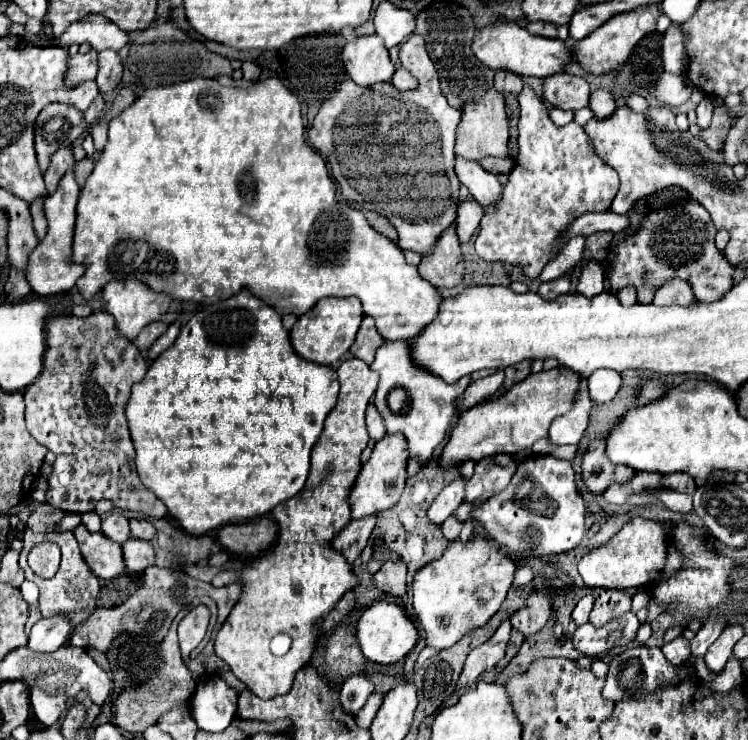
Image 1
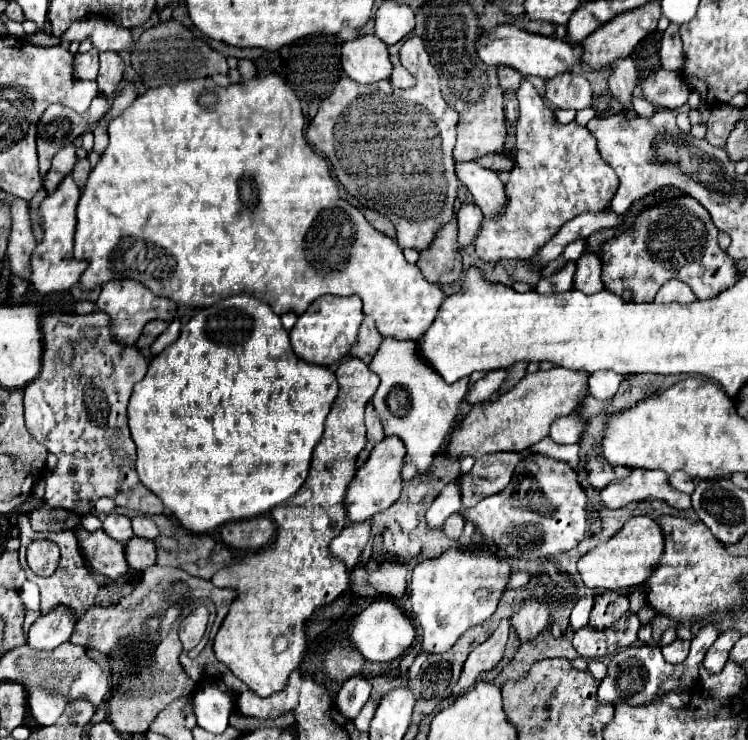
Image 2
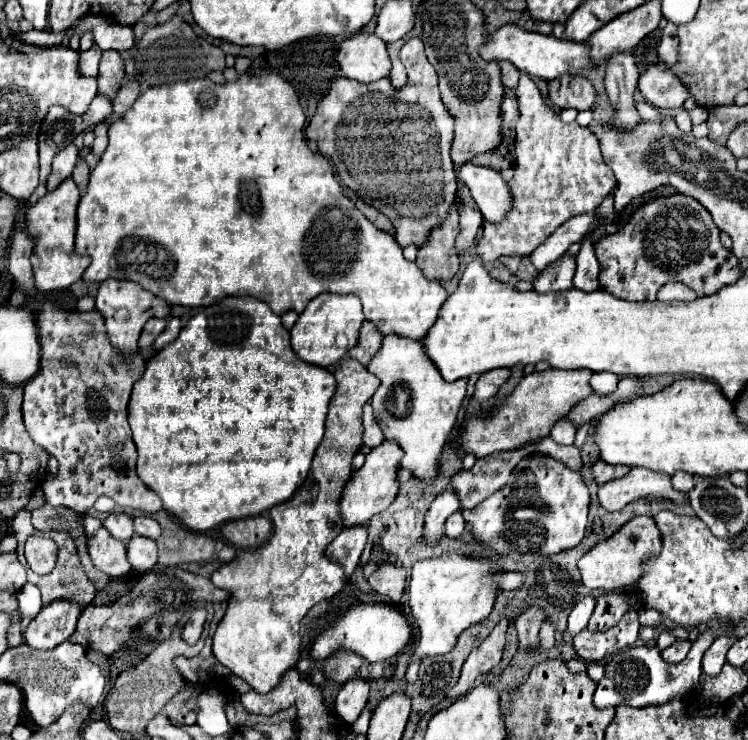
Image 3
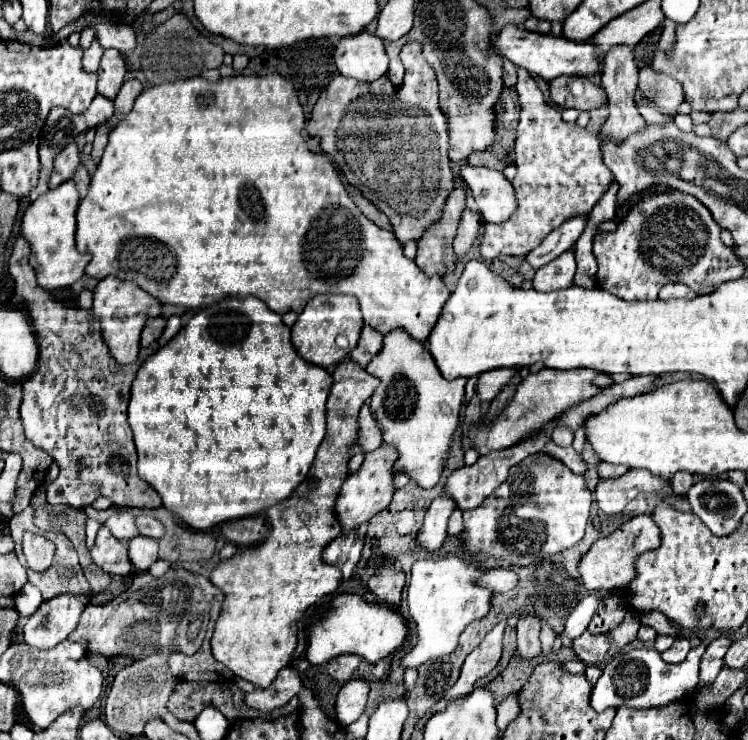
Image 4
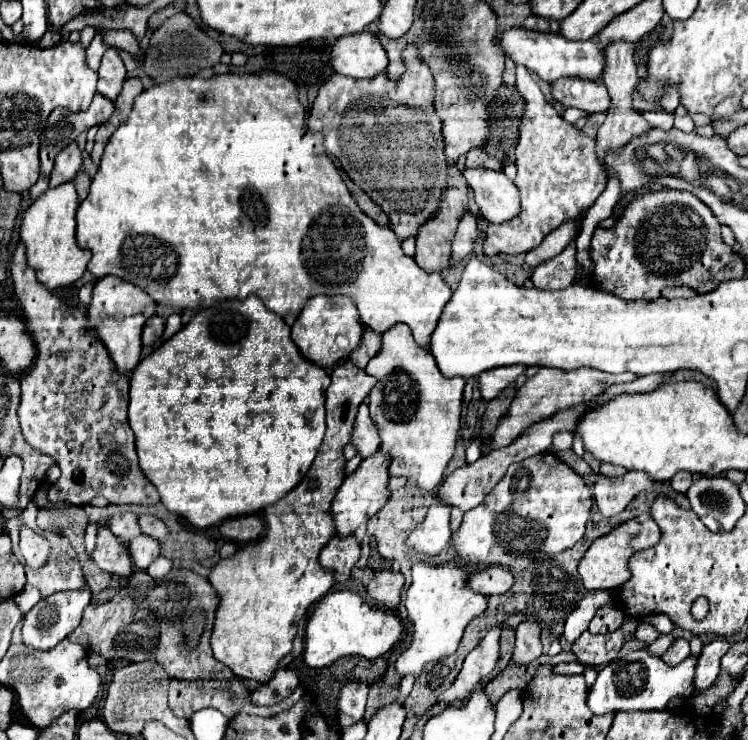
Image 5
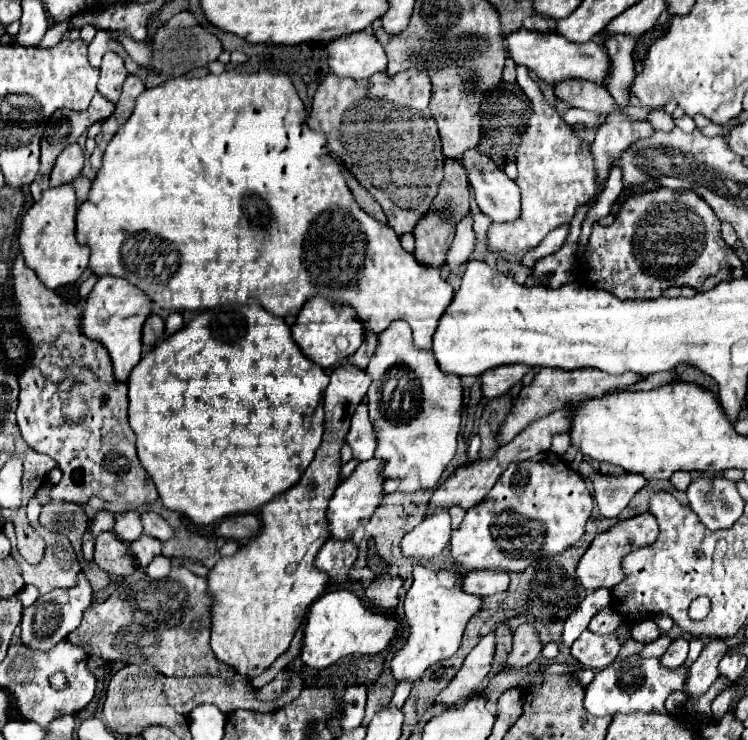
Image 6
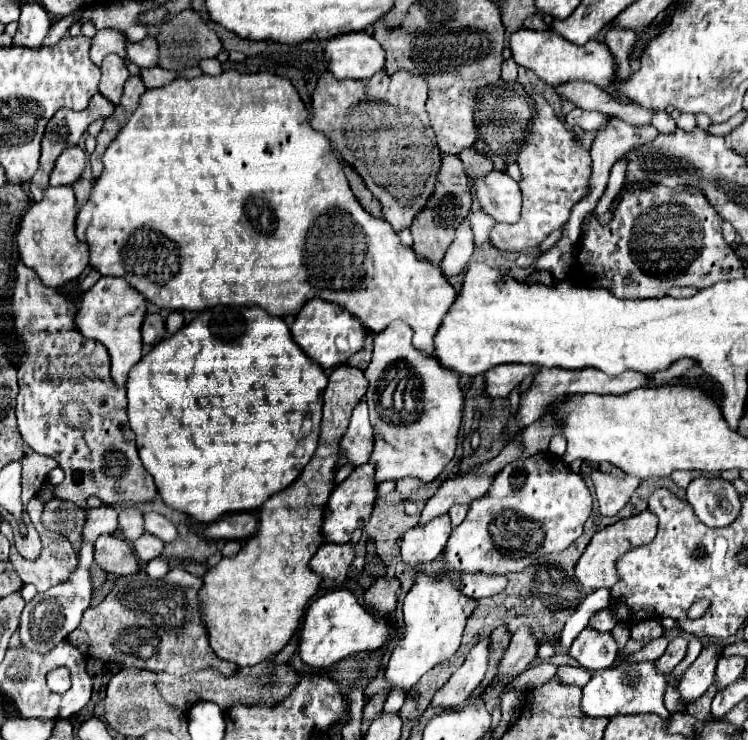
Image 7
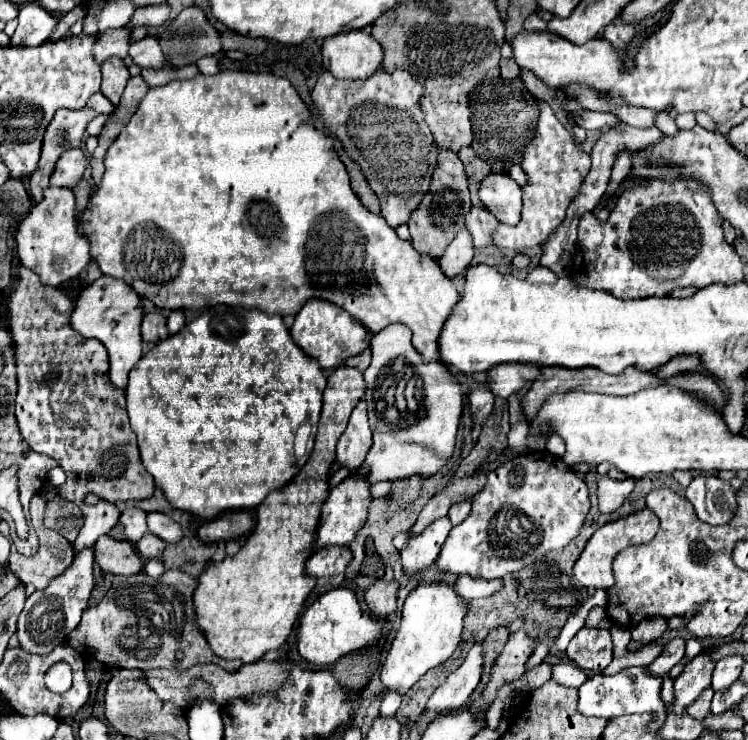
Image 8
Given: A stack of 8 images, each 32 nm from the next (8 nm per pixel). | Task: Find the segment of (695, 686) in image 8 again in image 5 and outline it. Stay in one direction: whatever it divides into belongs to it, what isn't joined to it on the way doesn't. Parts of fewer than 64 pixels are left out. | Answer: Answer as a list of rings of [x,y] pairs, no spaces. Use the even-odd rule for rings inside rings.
[[[716,638],[704,646],[704,650],[698,658],[694,690],[706,690],[714,684],[714,680],[718,678],[718,672],[720,672],[720,660],[728,648],[730,648],[730,644],[726,638]]]

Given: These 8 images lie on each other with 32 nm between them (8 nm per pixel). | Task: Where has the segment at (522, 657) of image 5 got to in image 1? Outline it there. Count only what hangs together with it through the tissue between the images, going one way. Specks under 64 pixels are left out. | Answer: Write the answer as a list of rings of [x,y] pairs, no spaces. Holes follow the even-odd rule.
[[[532,592],[528,596],[526,604],[510,616],[510,622],[524,636],[532,636],[546,626],[548,618],[550,618],[550,612],[552,612],[552,602],[550,602],[548,594]]]

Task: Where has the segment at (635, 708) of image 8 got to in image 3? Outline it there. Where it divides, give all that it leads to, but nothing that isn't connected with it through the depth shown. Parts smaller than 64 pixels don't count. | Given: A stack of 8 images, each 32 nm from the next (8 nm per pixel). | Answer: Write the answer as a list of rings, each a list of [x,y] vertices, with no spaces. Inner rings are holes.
[[[712,630],[700,632],[698,638],[694,640],[686,660],[682,660],[680,664],[664,662],[660,656],[660,650],[656,646],[628,648],[628,650],[614,654],[614,658],[610,658],[606,664],[606,676],[598,682],[598,688],[594,694],[594,704],[598,708],[618,706],[618,704],[644,708],[644,706],[664,704],[666,700],[670,700],[670,696],[684,696],[684,694],[692,692],[692,688],[696,688],[698,680],[700,680],[702,656],[710,648],[712,642],[714,642]]]

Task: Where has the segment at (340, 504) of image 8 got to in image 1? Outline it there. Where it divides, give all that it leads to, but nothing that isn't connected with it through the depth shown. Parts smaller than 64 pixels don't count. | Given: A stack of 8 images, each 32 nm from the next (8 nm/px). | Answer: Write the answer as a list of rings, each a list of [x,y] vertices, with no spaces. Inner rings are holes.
[[[400,432],[386,434],[380,442],[376,442],[370,460],[362,466],[362,470],[356,478],[356,484],[350,492],[350,504],[352,504],[352,518],[354,520],[364,518],[364,516],[374,514],[374,512],[388,510],[400,500],[404,484],[406,484],[408,456],[410,456],[410,452],[408,452],[406,438]]]

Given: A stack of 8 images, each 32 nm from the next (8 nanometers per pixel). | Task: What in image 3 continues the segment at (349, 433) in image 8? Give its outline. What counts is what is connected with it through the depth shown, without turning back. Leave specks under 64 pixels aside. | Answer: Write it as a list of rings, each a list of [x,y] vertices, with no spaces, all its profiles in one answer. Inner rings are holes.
[[[366,402],[366,406],[364,406],[364,446],[376,448],[378,444],[382,444],[382,440],[384,440],[384,436],[382,436],[380,424],[374,418],[370,402]]]

